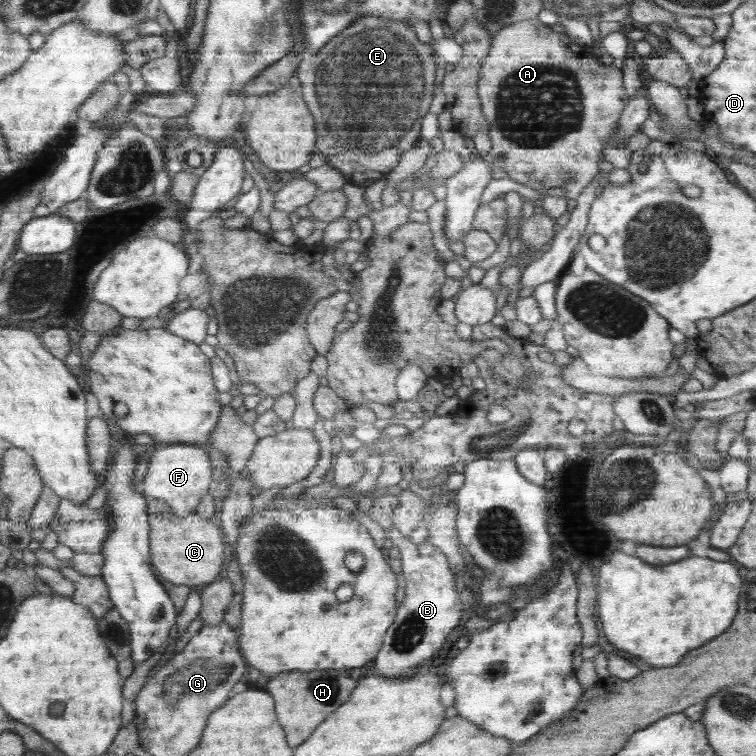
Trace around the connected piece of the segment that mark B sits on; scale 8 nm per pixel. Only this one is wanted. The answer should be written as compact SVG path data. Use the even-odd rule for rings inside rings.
M394 526L388 530L387 536L392 539L393 548L396 548L402 555L402 576L405 579L405 597L397 614L397 620L394 620L393 627L389 628L388 634L385 635L385 643L382 645L376 660L372 661L369 669L373 674L387 676L388 678L404 678L408 676L408 672L412 672L414 668L420 666L420 662L430 660L440 646L444 644L446 636L452 632L452 628L458 624L460 616L462 616L462 603L460 596L454 588L455 576L449 567L449 561L442 552L438 552L438 548L430 544L426 539L421 544L412 544L408 537L402 536L397 532Z

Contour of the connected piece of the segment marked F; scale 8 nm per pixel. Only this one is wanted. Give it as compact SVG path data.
M171 443L160 445L154 450L148 463L141 492L147 498L159 499L172 506L174 514L184 518L196 512L201 499L212 484L212 466L206 450L190 443Z

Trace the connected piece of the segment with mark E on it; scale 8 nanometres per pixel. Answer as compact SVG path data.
M363 14L358 20L354 20L354 23L341 35L337 35L333 40L330 40L318 53L302 58L296 76L300 79L300 85L302 85L301 95L306 99L309 111L314 115L314 120L318 120L318 153L326 157L326 165L342 173L346 182L367 187L374 181L385 178L390 171L396 169L397 164L401 161L401 156L408 152L408 148L417 145L420 122L422 122L426 112L430 110L432 88L434 88L434 78L436 78L434 76L436 60L432 58L432 54L434 54L434 50L428 44L418 42L416 34L412 32L412 28L406 26L406 22Z

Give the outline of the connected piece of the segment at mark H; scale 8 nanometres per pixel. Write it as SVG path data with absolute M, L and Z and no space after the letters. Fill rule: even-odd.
M290 671L270 678L264 688L274 696L274 700L278 700L278 716L282 716L282 728L286 728L290 744L296 748L337 708L348 702L348 696L352 696L357 688L357 680L352 679L349 673L340 671Z

